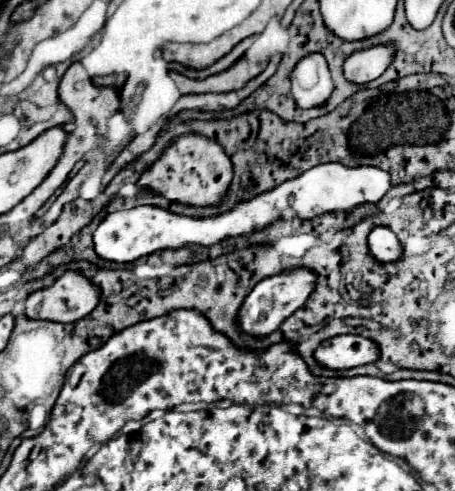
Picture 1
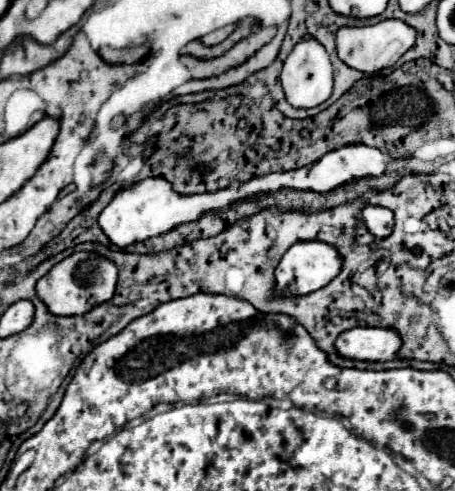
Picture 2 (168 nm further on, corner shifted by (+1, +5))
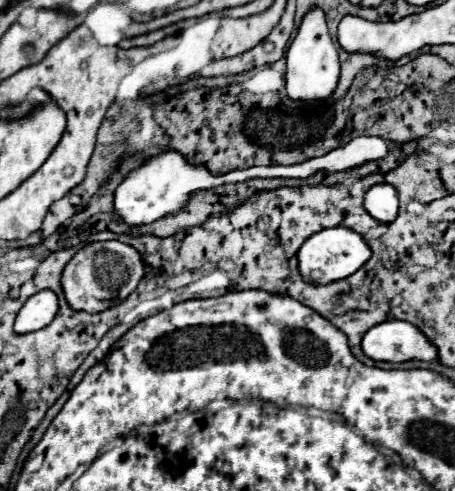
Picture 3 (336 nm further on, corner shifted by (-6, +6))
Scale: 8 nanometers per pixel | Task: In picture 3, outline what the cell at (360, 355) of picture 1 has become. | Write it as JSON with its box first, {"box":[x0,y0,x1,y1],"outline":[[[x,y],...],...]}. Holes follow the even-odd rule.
{"box":[362,320,438,362],"outline":[[[390,320],[370,328],[362,338],[362,350],[372,360],[384,362],[438,362],[436,346],[416,326],[404,320]]]}

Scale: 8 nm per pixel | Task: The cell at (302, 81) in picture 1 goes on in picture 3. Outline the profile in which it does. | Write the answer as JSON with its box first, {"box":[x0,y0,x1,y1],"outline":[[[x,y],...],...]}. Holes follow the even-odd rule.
{"box":[286,6,340,102],"outline":[[[312,6],[312,10],[304,14],[298,34],[286,50],[286,64],[288,64],[286,92],[292,100],[306,100],[306,102],[324,100],[334,92],[340,76],[340,64],[338,64],[336,46],[328,34],[326,16],[320,8]]]}

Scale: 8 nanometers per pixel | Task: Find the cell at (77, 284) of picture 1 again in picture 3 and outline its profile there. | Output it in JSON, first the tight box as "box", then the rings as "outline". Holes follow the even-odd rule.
{"box":[62,240,152,314],"outline":[[[106,240],[106,242],[92,242],[82,246],[68,266],[62,272],[62,288],[66,294],[68,304],[74,310],[84,310],[90,314],[102,312],[122,300],[126,300],[138,286],[138,282],[150,272],[152,268],[142,260],[142,254],[120,242],[120,240]]]}

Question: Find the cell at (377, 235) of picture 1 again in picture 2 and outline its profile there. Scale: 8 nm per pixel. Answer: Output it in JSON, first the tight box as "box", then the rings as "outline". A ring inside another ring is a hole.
{"box":[361,205,393,239],"outline":[[[367,205],[367,207],[363,207],[361,217],[363,217],[363,223],[369,229],[369,233],[375,235],[377,239],[385,239],[385,237],[391,235],[391,231],[393,231],[393,213],[389,209]]]}

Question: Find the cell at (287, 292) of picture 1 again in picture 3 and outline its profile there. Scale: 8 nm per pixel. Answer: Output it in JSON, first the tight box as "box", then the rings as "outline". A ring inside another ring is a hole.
{"box":[298,226,372,284],"outline":[[[334,226],[334,228],[326,228],[314,236],[310,236],[300,252],[298,252],[298,268],[300,274],[304,276],[306,282],[314,282],[314,284],[330,284],[342,278],[348,278],[350,274],[354,274],[358,268],[362,268],[372,256],[372,250],[368,246],[368,242],[364,240],[362,234],[346,228],[346,226]]]}

